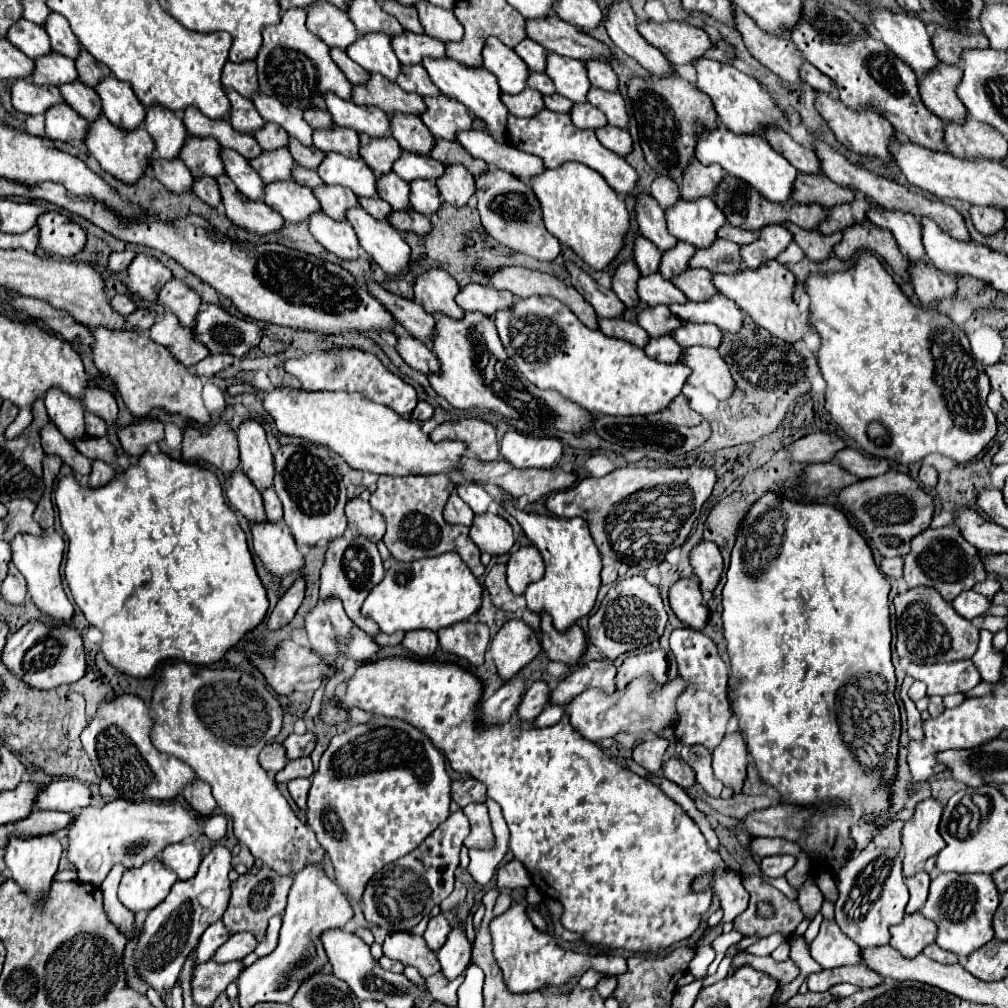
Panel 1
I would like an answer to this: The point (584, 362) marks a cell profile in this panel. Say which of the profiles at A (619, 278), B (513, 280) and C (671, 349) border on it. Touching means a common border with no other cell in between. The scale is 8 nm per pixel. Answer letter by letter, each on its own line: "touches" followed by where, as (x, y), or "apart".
A: apart
B: touches (563, 304)
C: touches (655, 358)

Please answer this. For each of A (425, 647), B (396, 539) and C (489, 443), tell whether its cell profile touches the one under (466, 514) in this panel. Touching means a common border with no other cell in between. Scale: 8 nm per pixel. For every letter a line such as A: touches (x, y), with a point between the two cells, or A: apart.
A: apart
B: touches (446, 520)
C: apart

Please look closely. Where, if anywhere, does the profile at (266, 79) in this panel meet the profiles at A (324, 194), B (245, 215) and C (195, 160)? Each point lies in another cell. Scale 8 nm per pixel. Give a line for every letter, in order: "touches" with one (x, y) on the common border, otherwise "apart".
A: apart
B: apart
C: apart

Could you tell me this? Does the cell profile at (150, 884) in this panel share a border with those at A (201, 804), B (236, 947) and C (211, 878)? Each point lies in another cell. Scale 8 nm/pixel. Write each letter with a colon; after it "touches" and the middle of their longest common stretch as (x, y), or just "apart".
A: apart
B: apart
C: touches (165, 897)

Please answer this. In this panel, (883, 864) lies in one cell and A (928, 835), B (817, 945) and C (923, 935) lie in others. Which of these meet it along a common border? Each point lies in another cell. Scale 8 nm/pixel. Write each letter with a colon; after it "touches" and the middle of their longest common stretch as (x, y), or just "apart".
A: touches (902, 864)
B: touches (846, 934)
C: touches (892, 926)

